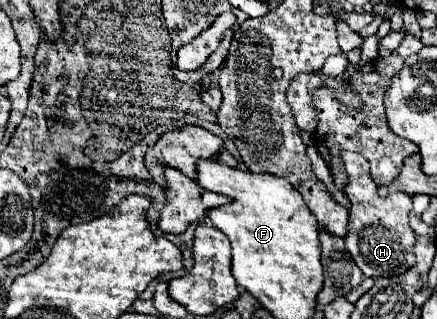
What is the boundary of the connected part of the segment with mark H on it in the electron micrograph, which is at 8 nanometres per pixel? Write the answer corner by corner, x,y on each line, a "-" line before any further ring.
342,152
342,164
344,172
348,174
346,180
346,196
350,198
350,222
348,222
348,232
346,232
346,248
352,254
354,262
362,270
364,276
368,278
378,278
378,276
392,276
392,274
402,274
414,264
414,232
408,224
408,212
412,208
412,198
402,192
394,192
386,198
380,198
376,192
376,182
370,176
370,168
366,164
366,158
358,152

